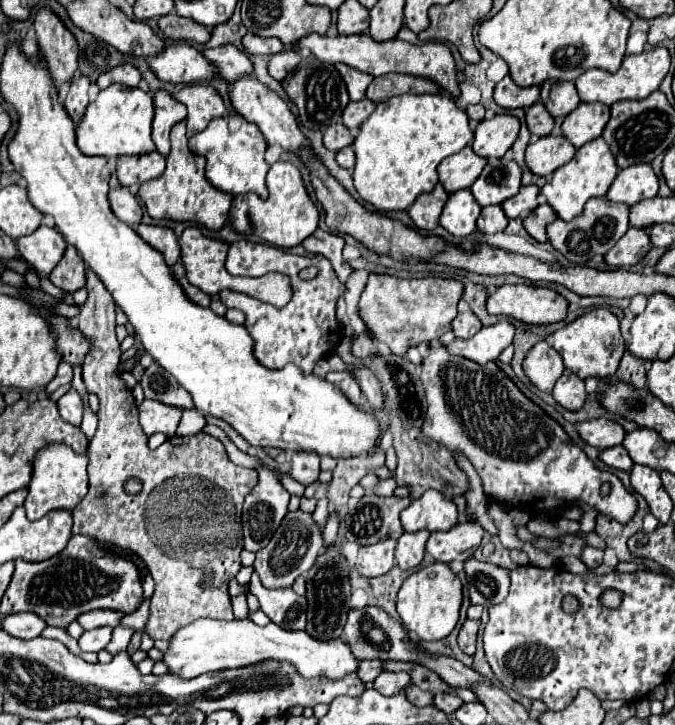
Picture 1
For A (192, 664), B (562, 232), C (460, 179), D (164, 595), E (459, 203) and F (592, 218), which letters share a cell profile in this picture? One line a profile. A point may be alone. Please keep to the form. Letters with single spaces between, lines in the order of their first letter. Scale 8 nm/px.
A
B F
C
D
E

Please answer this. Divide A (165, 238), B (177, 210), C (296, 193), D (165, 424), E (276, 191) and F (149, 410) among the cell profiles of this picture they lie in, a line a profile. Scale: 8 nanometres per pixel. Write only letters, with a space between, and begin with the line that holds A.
A
B
C E
D F

